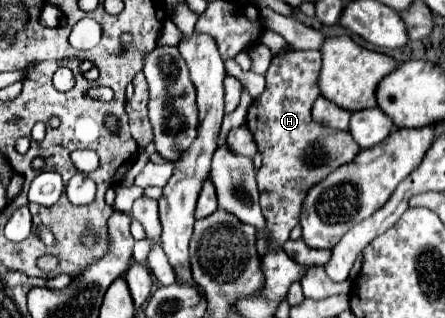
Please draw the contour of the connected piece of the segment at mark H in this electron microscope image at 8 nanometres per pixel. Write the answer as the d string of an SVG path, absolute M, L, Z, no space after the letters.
M291 50L275 56L265 74L267 88L249 108L247 128L251 130L259 152L263 152L263 166L257 170L257 184L267 230L265 236L259 234L259 258L263 258L269 248L283 248L291 228L299 224L299 212L307 190L323 180L331 170L357 156L357 144L347 132L311 120L311 106L315 98L319 98L319 68L321 54L315 50Z

